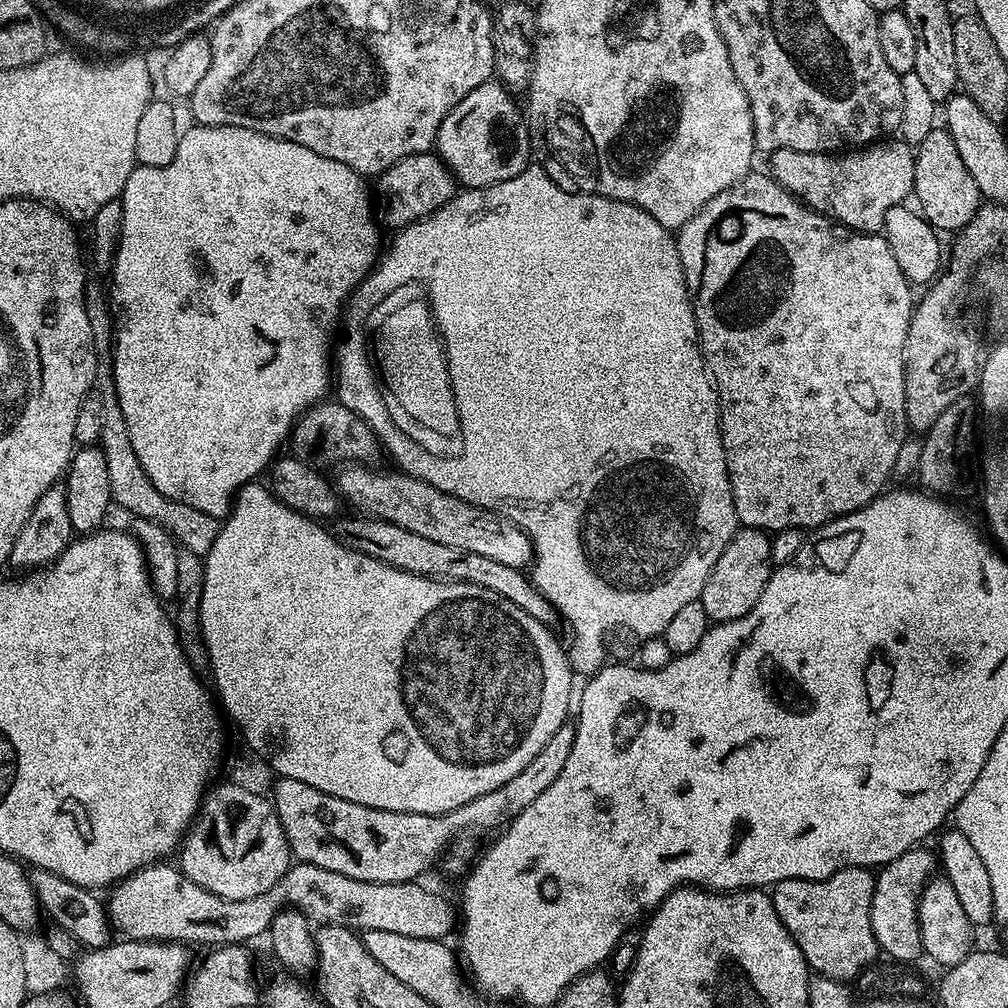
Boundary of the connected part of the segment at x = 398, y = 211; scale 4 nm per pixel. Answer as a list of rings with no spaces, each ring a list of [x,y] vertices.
[[[432,150],[410,154],[397,164],[392,164],[388,171],[380,173],[378,183],[381,194],[392,199],[388,204],[388,213],[385,214],[383,223],[393,224],[393,229],[396,230],[429,216],[443,204],[450,202],[458,191],[451,168],[447,168],[444,161]]]

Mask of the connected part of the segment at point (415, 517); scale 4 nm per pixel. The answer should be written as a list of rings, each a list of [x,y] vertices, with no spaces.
[[[344,466],[334,476],[334,487],[345,501],[353,504],[355,511],[367,514],[377,520],[385,520],[394,526],[402,526],[402,530],[410,530],[410,534],[418,534],[421,538],[430,538],[430,542],[442,542],[442,546],[455,546],[457,550],[470,550],[474,554],[482,554],[486,558],[494,558],[494,562],[502,562],[506,566],[527,569],[534,557],[532,555],[532,539],[514,522],[496,515],[491,508],[479,508],[467,504],[464,500],[454,498],[417,476],[401,474],[399,471],[376,472],[372,466]]]

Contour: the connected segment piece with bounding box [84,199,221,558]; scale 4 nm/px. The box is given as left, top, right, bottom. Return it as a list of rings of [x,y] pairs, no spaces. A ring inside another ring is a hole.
[[[121,199],[111,200],[98,210],[98,214],[90,221],[92,228],[92,256],[88,258],[88,267],[84,284],[84,305],[86,316],[90,321],[92,346],[96,354],[95,395],[102,402],[101,433],[98,446],[103,450],[106,458],[106,470],[109,471],[110,492],[113,503],[122,506],[129,515],[137,518],[150,519],[158,523],[170,533],[172,538],[185,548],[198,555],[207,556],[214,538],[220,532],[219,519],[205,511],[196,510],[185,503],[166,499],[164,495],[150,482],[145,470],[138,460],[131,445],[130,434],[126,427],[126,420],[122,415],[120,399],[113,378],[113,346],[115,344],[115,321],[112,319],[110,294],[108,291],[107,274],[111,271],[116,257],[117,246],[120,244],[122,226],[124,225],[124,205]]]

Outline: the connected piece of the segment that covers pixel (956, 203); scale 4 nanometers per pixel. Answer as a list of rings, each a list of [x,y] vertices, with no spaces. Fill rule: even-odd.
[[[943,127],[933,128],[922,142],[915,145],[916,165],[914,166],[914,193],[915,203],[925,220],[932,223],[933,228],[941,233],[955,234],[965,228],[974,218],[980,208],[982,197],[970,170],[958,155],[958,146],[954,146],[954,138]]]

